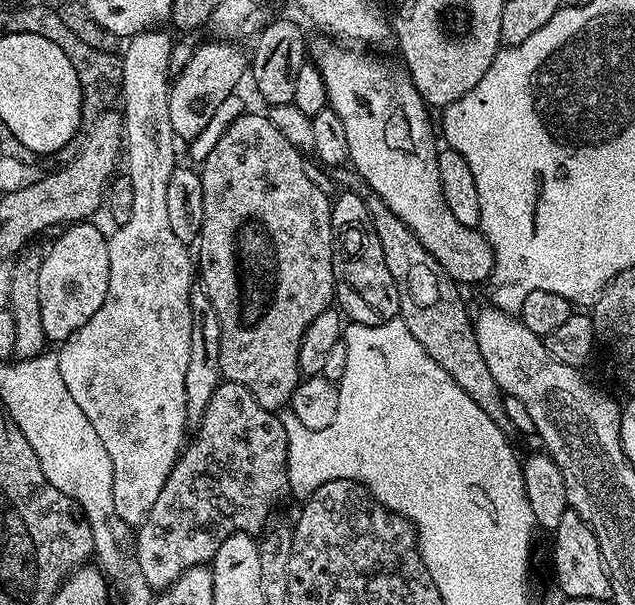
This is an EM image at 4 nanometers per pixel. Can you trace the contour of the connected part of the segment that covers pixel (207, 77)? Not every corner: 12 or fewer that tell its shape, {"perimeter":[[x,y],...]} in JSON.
{"perimeter":[[227,40],[196,45],[174,75],[169,124],[201,136],[249,58]]}

